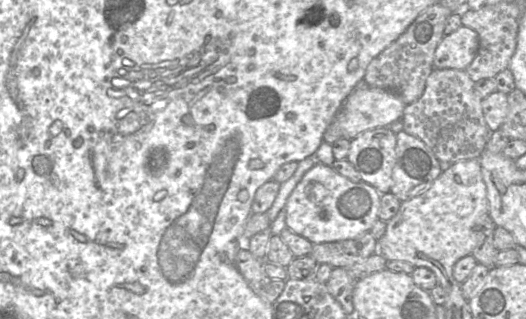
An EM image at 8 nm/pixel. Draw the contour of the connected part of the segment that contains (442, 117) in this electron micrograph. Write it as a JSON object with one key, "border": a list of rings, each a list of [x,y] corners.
{"border":[[[434,68],[426,80],[420,98],[407,104],[402,115],[403,130],[422,140],[439,161],[452,164],[480,157],[486,149],[491,131],[487,127],[482,111],[482,99],[476,94],[474,83],[465,70]]]}

